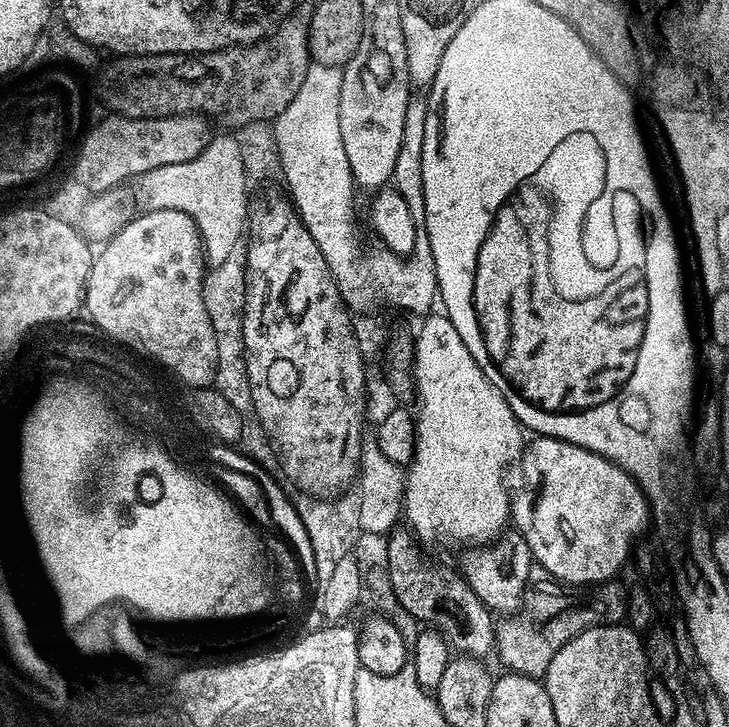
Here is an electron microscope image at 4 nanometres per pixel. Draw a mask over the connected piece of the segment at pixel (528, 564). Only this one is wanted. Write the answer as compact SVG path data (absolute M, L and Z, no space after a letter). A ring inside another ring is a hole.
M508 530L495 542L473 547L469 552L472 553L464 560L462 575L470 590L474 590L474 594L478 594L478 598L482 598L484 605L494 614L517 612L522 606L526 585L529 583L528 575L534 569L532 551L525 542L524 535Z

